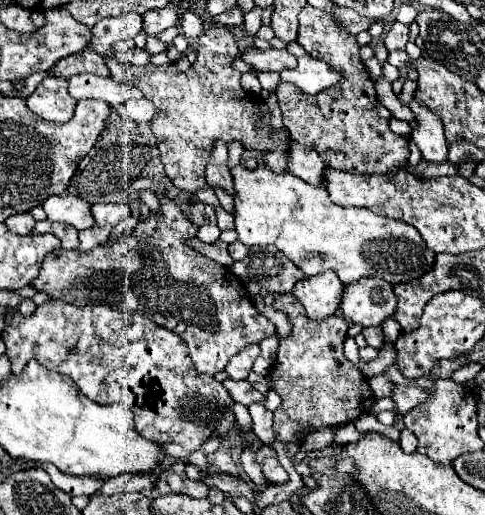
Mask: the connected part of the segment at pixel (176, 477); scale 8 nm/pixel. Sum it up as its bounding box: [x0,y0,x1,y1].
[142,460,208,499]

